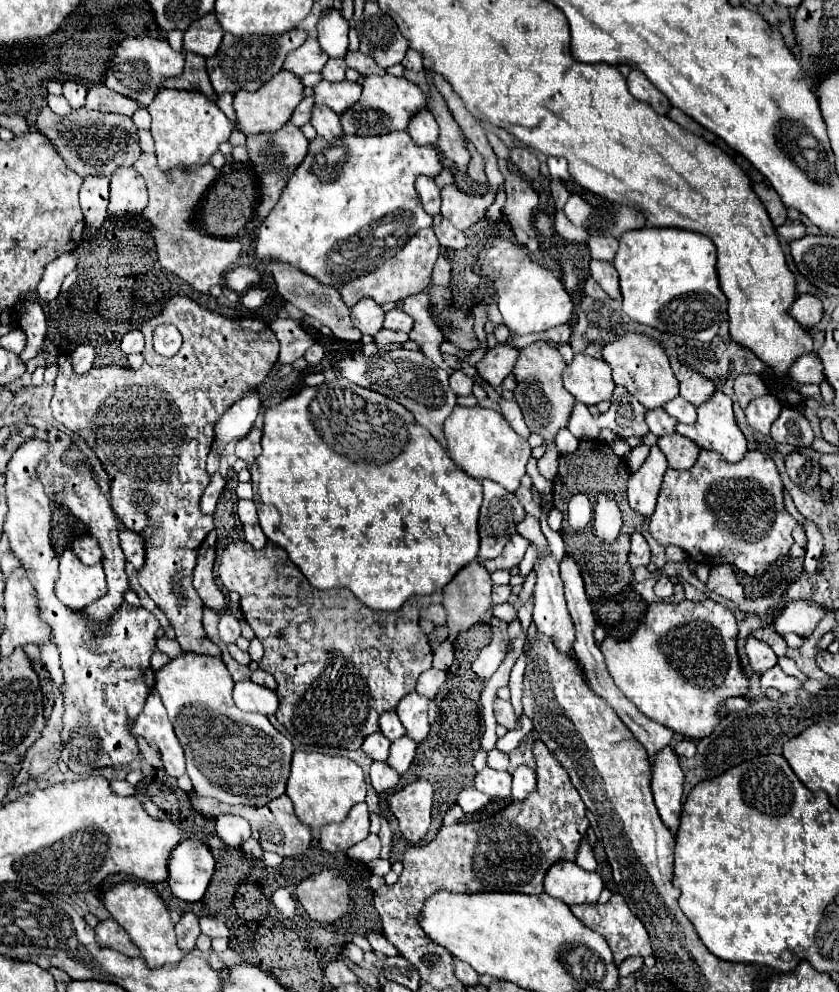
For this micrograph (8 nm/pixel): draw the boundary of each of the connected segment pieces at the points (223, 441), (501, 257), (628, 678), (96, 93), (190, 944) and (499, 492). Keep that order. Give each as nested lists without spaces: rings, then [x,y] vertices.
[[[249,389],[243,393],[243,397],[239,397],[239,401],[235,401],[221,415],[221,419],[215,425],[215,441],[213,441],[213,447],[217,447],[219,455],[227,447],[227,443],[239,441],[251,431],[257,415],[259,415],[259,407],[261,407],[259,391]]]
[[[505,237],[491,239],[489,245],[479,253],[479,263],[481,263],[481,273],[495,277],[499,311],[511,333],[517,335],[541,333],[571,319],[573,303],[567,291],[563,289],[561,281],[551,271],[533,263],[521,251],[521,247],[515,245],[511,239]]]
[[[711,599],[707,601],[681,601],[681,603],[651,603],[645,619],[627,641],[607,637],[601,645],[607,669],[621,689],[621,693],[633,701],[641,713],[651,721],[669,727],[673,733],[681,733],[689,739],[707,737],[719,719],[727,715],[725,701],[729,697],[745,697],[749,693],[747,675],[737,655],[739,627],[735,613]]]
[[[97,85],[87,91],[87,103],[85,107],[97,109],[97,111],[107,111],[107,113],[121,113],[131,117],[141,105],[137,101],[131,101],[125,95],[119,95],[105,85]]]
[[[185,913],[181,917],[181,921],[175,925],[175,931],[177,931],[177,939],[179,939],[179,949],[183,953],[189,953],[195,949],[195,941],[197,937],[201,935],[199,931],[199,919],[195,913]]]
[[[483,481],[483,505],[479,515],[479,557],[495,559],[501,555],[509,537],[517,531],[517,523],[523,519],[523,507],[513,493],[499,483]]]

